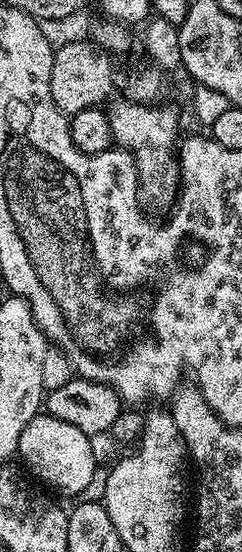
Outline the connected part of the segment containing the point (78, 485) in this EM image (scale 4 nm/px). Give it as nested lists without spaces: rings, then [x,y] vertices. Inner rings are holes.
[[[46,412],[35,415],[33,420],[25,426],[25,431],[21,432],[17,454],[20,460],[22,458],[27,464],[30,472],[40,479],[37,479],[40,483],[45,482],[59,493],[65,496],[73,496],[72,498],[82,495],[85,488],[92,483],[93,476],[99,472],[99,463],[95,455],[93,455],[90,435],[81,432],[73,424],[68,424],[63,420],[57,420],[56,417]]]

